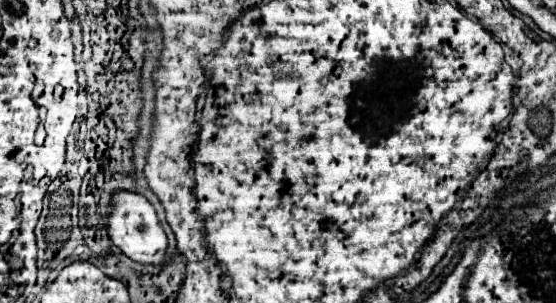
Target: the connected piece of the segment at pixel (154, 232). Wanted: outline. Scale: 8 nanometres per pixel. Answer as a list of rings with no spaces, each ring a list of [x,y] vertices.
[[[120,189],[120,191],[112,193],[110,213],[108,213],[106,221],[108,221],[110,241],[124,255],[128,255],[130,259],[134,259],[138,263],[152,263],[152,265],[164,263],[164,253],[166,253],[166,245],[168,245],[166,233],[162,231],[162,227],[158,223],[158,217],[156,217],[156,211],[146,197],[136,195],[132,191],[126,191],[126,189]]]

